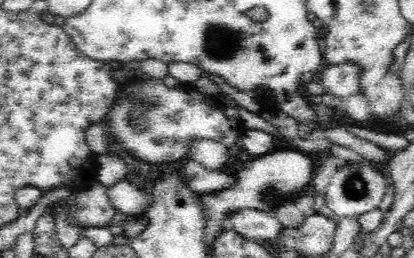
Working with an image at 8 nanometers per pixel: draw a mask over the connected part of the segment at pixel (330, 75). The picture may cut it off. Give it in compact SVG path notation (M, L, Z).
M351 61L331 64L323 71L322 83L327 94L346 98L359 92L361 66Z

